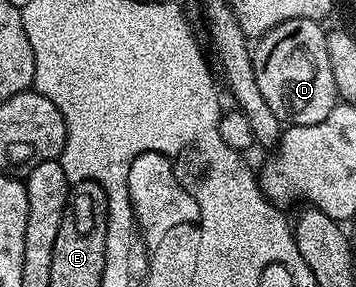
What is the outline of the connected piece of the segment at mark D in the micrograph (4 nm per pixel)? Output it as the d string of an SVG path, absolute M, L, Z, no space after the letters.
M295 19L282 21L274 29L259 36L252 53L254 77L266 105L285 124L314 125L322 121L338 102L334 73L330 73L330 53L326 53L328 36L325 28L315 19Z

